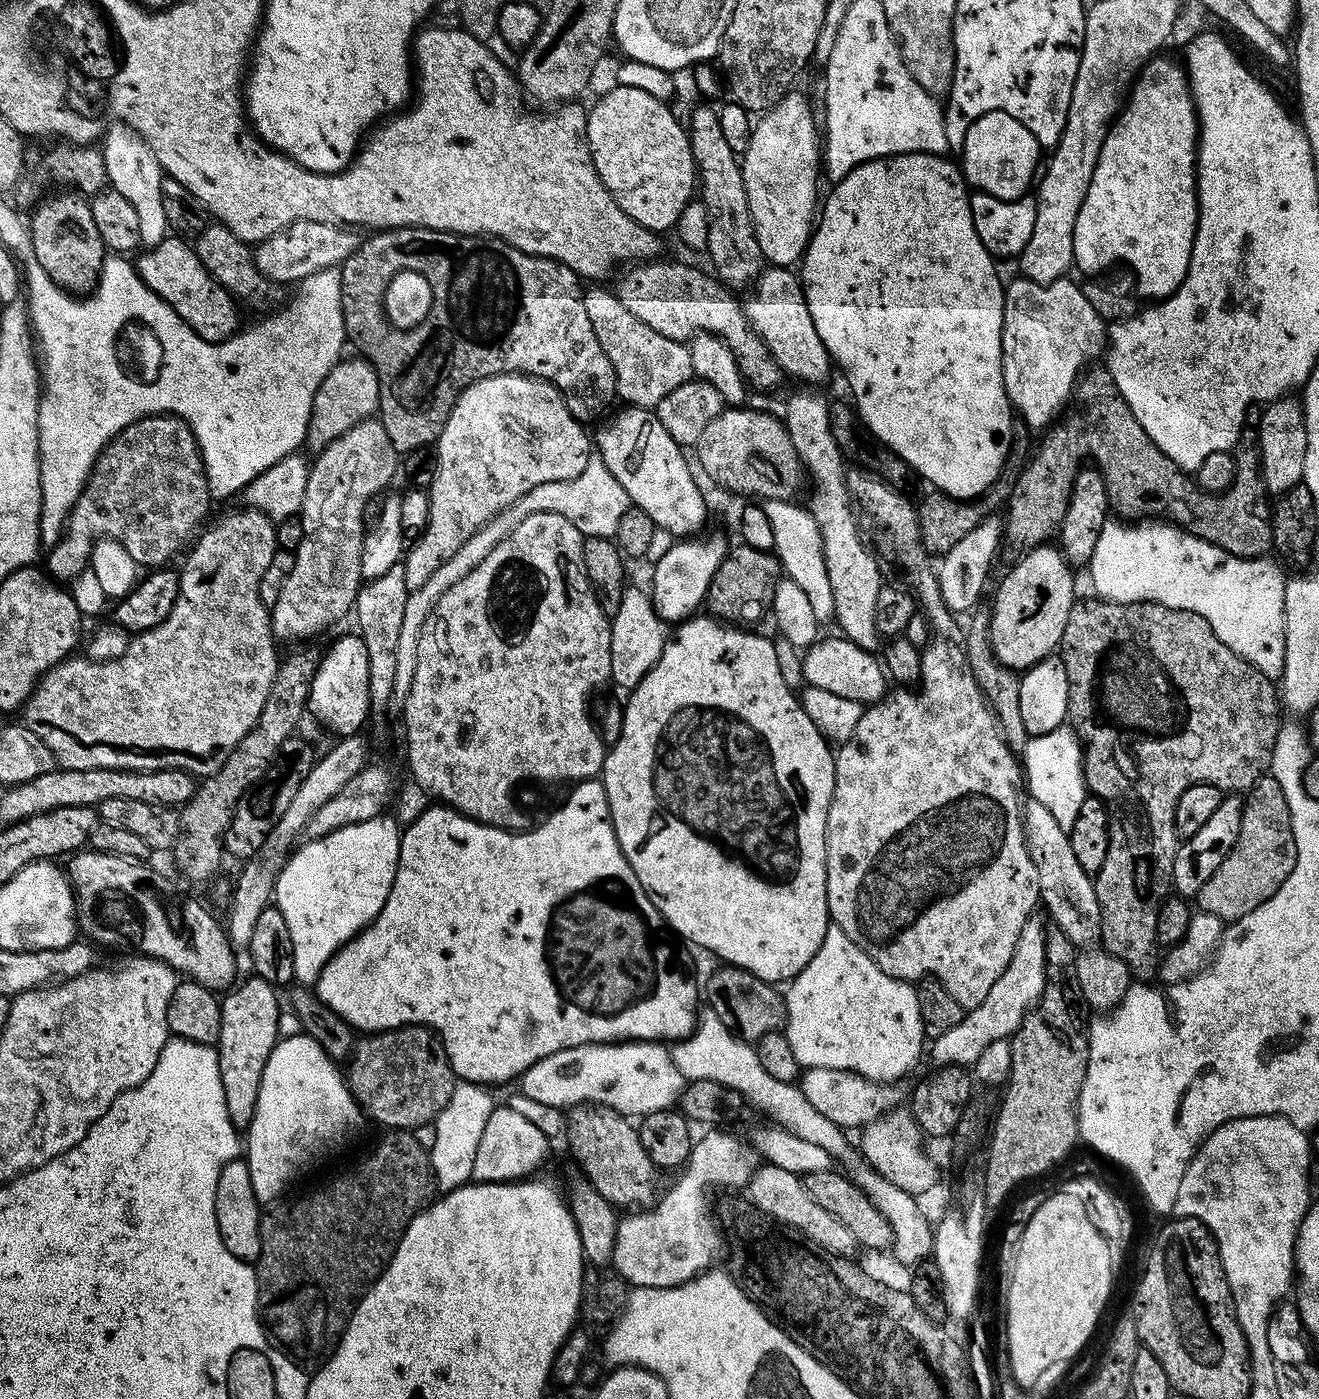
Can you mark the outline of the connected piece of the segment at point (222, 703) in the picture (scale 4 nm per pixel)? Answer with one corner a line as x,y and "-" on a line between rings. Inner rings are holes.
242,507
241,512
228,512
224,520
220,520
204,537
191,545
187,553
188,561
184,568
179,569
180,574
180,597
170,610
170,614
160,624
152,628
145,628
139,634
133,635
128,641
128,648
120,657
113,660
98,660
73,654
66,660
60,661
55,668
44,673
36,684
28,699
24,701
22,709
23,723
25,727
33,730
42,742
46,743
51,750
53,759
60,768
86,770
86,769
126,769
128,771
152,772
158,769
183,768
192,775
203,778
212,776
224,764
226,758
233,752
234,746
242,742
244,735
256,725
256,720
262,714
262,706
270,694
270,686
276,677
278,667
278,655
276,656
277,637
272,627
272,617
265,601
260,594
260,579
270,566
276,547
276,524
256,508

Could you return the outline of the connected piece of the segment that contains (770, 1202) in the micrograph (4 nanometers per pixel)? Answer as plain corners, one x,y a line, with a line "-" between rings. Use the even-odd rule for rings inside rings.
767,1162
761,1163
753,1174
752,1181
748,1183
746,1196
755,1208
767,1210
769,1218
777,1225
799,1232
813,1244
822,1246
839,1256
852,1258
857,1255
855,1252
856,1248
858,1249
858,1242
854,1234
850,1234
850,1230
846,1230
846,1226
842,1226
842,1222
838,1222
838,1218
834,1218
830,1210
818,1206
818,1202
814,1202
814,1198
806,1194
803,1179
790,1174
790,1170
782,1170
782,1166
774,1166
-
783,1204
788,1208
780,1208

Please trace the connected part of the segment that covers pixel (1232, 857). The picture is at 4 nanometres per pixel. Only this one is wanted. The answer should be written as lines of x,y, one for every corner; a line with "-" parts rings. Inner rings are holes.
1270,774
1261,776
1246,796
1238,838
1226,854
1214,878
1202,886
1194,898
1199,911
1217,915
1223,922
1241,920
1250,910
1258,910
1286,882
1296,865
1296,843
1292,833
1292,812
1282,786

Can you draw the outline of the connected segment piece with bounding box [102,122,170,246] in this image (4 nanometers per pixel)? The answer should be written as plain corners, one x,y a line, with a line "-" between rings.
119,122
107,125
102,136
102,144
107,183
114,190
118,190
118,194
122,194
122,198
126,198
130,206
134,206
134,210
138,210
138,234
141,245
161,244
169,235
170,225
166,218
166,210
162,210
160,189
166,179
166,173
161,168
158,158
154,158
154,150
150,150
148,143
135,130

